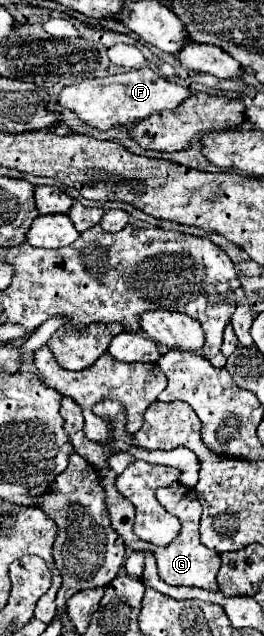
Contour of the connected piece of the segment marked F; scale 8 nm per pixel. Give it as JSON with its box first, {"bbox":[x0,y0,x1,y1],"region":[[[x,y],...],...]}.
{"bbox":[57,68,189,130],"region":[[[139,68],[139,70],[131,70],[131,72],[107,76],[107,78],[85,80],[75,86],[65,86],[59,92],[57,102],[63,108],[69,108],[71,112],[75,112],[77,118],[81,120],[81,124],[89,124],[99,130],[107,130],[107,128],[115,128],[115,126],[129,128],[135,122],[145,120],[155,112],[171,110],[177,104],[181,104],[181,100],[185,100],[187,94],[189,92],[183,86],[173,84],[165,78],[159,78],[157,72],[153,72],[151,68]]]}

